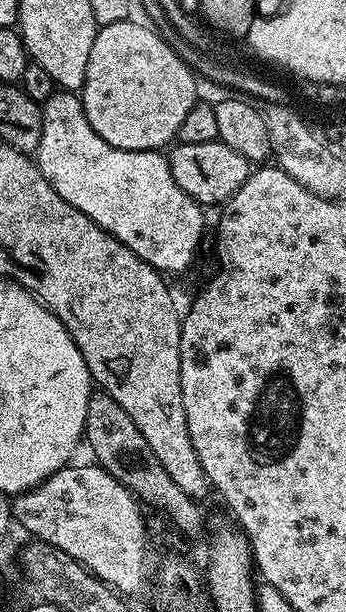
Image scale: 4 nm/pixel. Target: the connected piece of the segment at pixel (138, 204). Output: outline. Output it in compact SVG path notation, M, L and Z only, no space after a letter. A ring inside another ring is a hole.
M56 91L41 106L43 123L40 127L37 164L41 175L49 179L53 191L57 191L57 195L61 195L65 203L89 215L89 219L93 219L93 223L100 225L106 233L125 243L125 247L129 247L129 251L137 254L146 265L152 265L164 275L185 272L203 237L205 209L199 202L187 197L181 187L177 187L177 179L173 179L167 157L159 151L129 151L105 143L105 139L101 139L101 135L97 135L93 127L89 127L83 102L74 92Z

